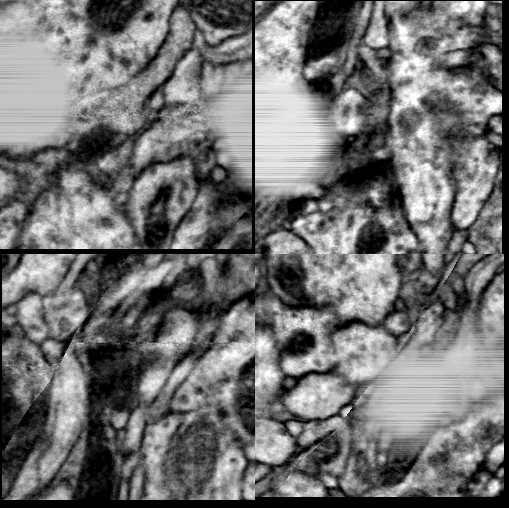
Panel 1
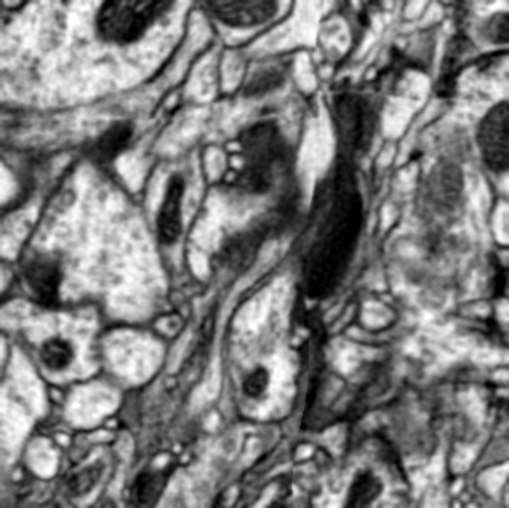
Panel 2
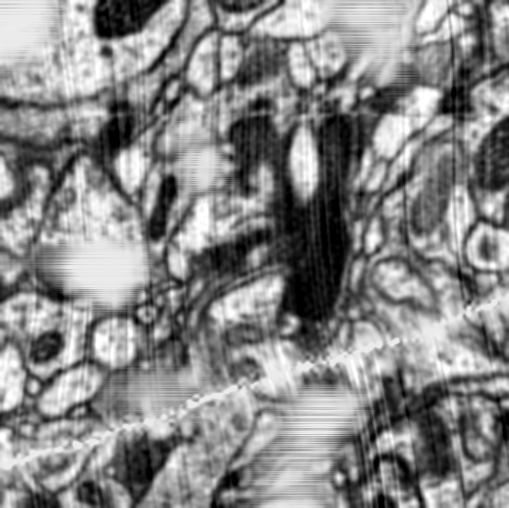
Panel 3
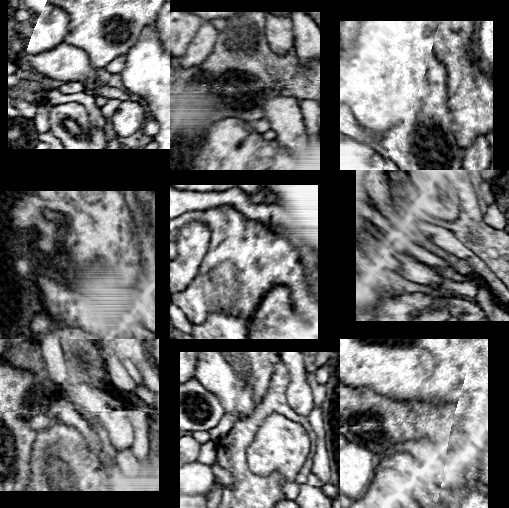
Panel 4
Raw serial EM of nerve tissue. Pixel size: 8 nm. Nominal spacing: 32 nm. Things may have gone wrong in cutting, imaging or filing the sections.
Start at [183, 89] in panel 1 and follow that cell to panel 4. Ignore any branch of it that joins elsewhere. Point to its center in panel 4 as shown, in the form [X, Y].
[309, 41]

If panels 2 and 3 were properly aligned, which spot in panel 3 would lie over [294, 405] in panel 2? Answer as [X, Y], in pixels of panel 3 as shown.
[307, 386]

